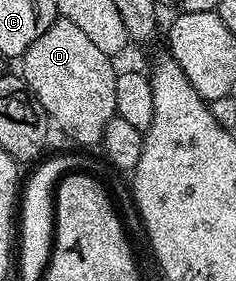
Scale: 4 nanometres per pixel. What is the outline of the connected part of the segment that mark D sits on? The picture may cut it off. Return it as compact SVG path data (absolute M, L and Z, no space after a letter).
M56 18L53 26L49 26L49 30L45 30L45 34L41 34L41 38L37 38L29 50L25 50L21 64L21 75L27 83L27 89L35 95L37 102L41 102L48 117L63 127L64 134L79 144L98 145L102 141L105 126L116 116L117 68L111 65L114 64L112 57L106 56L74 22Z

